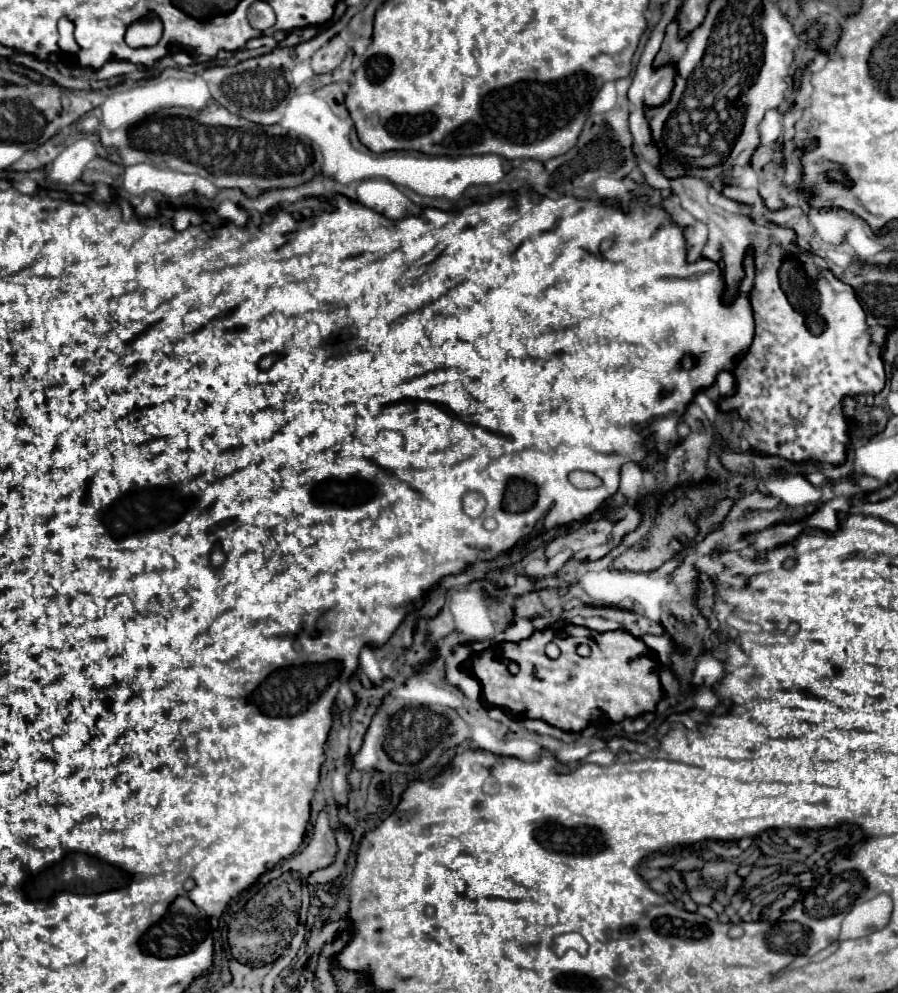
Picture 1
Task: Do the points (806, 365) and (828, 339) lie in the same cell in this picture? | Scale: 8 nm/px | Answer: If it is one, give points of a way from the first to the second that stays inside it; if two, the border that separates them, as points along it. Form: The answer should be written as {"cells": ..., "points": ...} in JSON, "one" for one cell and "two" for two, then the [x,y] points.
{"cells":"one","points":[[810,350]]}

